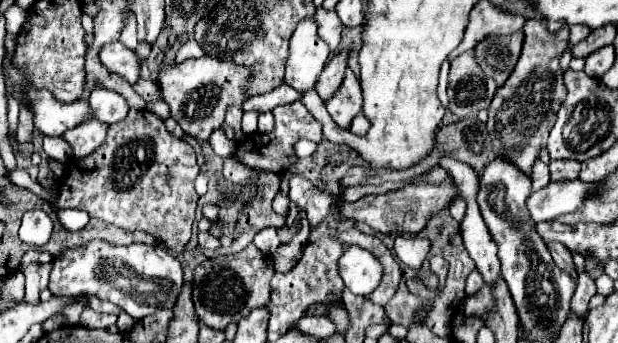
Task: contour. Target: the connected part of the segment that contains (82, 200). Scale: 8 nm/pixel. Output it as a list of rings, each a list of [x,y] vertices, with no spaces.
[[[130,110],[128,116],[122,120],[122,122],[116,122],[110,126],[108,130],[108,136],[104,140],[102,146],[98,146],[90,156],[82,158],[82,160],[70,160],[66,164],[66,174],[62,176],[60,180],[60,196],[58,196],[58,208],[76,208],[76,210],[84,210],[90,214],[90,218],[98,218],[98,220],[104,220],[116,228],[122,228],[122,230],[128,230],[128,232],[134,232],[134,230],[144,230],[148,234],[152,234],[154,238],[162,240],[168,248],[172,248],[174,252],[184,252],[188,240],[190,240],[190,230],[192,230],[192,224],[194,224],[194,212],[196,212],[196,206],[198,206],[198,194],[194,190],[194,180],[198,176],[200,168],[196,164],[196,154],[194,154],[194,148],[186,142],[186,140],[178,140],[174,138],[166,126],[164,126],[164,120],[160,120],[154,112],[150,110]]]

